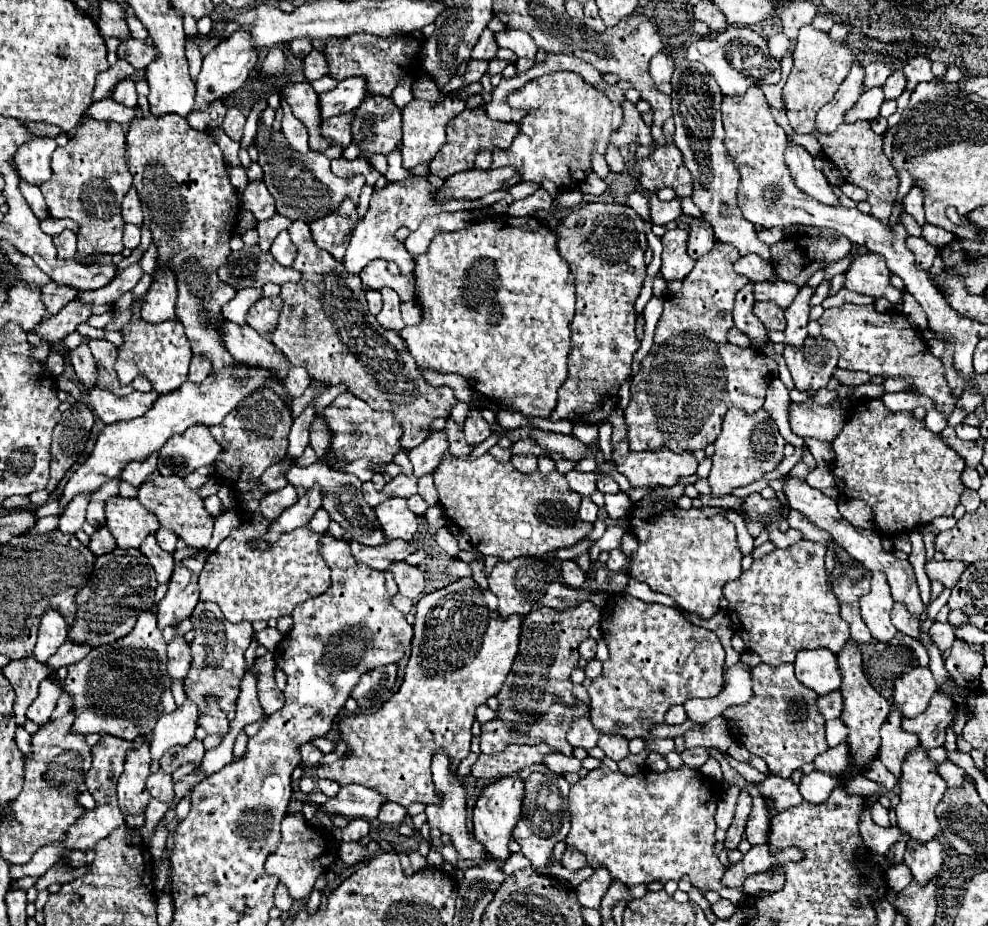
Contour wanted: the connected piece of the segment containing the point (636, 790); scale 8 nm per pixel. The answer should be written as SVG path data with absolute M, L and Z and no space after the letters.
M602 765L570 787L568 805L570 805L572 827L564 841L568 847L582 851L588 859L588 865L606 867L614 879L620 879L626 885L652 883L652 881L668 883L668 881L680 881L682 875L688 875L694 887L716 891L734 905L738 905L738 901L742 901L746 893L742 889L730 889L722 885L721 879L725 867L712 849L716 843L714 811L722 795L724 791L720 783L710 781L706 775L702 775L702 771L692 769L688 765L682 765L680 769L666 769L664 773L644 767L630 777L620 771L614 773L606 765Z

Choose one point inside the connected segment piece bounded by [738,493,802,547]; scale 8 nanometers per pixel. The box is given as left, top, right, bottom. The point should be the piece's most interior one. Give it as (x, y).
(759, 514)

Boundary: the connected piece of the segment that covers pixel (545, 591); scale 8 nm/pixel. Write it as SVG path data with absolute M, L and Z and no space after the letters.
M550 555L542 557L516 557L514 561L498 561L492 573L488 575L488 585L490 591L498 597L498 615L502 619L512 617L512 615L528 615L532 609L540 607L552 607L552 609L566 609L576 605L578 601L592 601L594 605L604 605L602 593L590 595L584 593L582 589L572 589L568 587L562 577L560 569L554 565L554 559Z

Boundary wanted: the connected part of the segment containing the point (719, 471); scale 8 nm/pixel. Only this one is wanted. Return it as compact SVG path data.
M730 409L722 423L722 433L714 441L712 455L712 471L708 475L708 483L714 497L730 495L734 489L750 485L762 479L766 473L778 469L784 459L784 437L780 435L776 423L768 417L764 409L754 415L746 415L740 409Z

